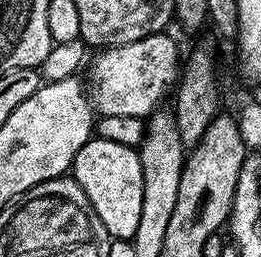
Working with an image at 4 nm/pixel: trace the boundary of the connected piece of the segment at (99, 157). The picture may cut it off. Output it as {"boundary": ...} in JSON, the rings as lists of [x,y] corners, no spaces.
{"boundary":[[[93,136],[83,145],[81,152],[77,152],[73,177],[85,192],[89,204],[93,204],[93,212],[101,216],[101,224],[105,224],[112,239],[132,238],[141,220],[141,200],[145,196],[138,149]]]}

